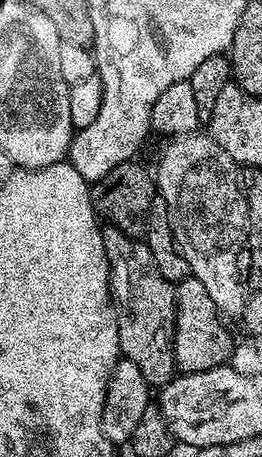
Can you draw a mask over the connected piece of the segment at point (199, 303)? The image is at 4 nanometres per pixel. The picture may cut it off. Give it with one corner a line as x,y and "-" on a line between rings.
190,275
176,285
176,330
172,350
181,374
210,371
219,365
229,364
234,336
224,324
226,321
220,309
214,307
214,299
210,299
206,286
198,278

